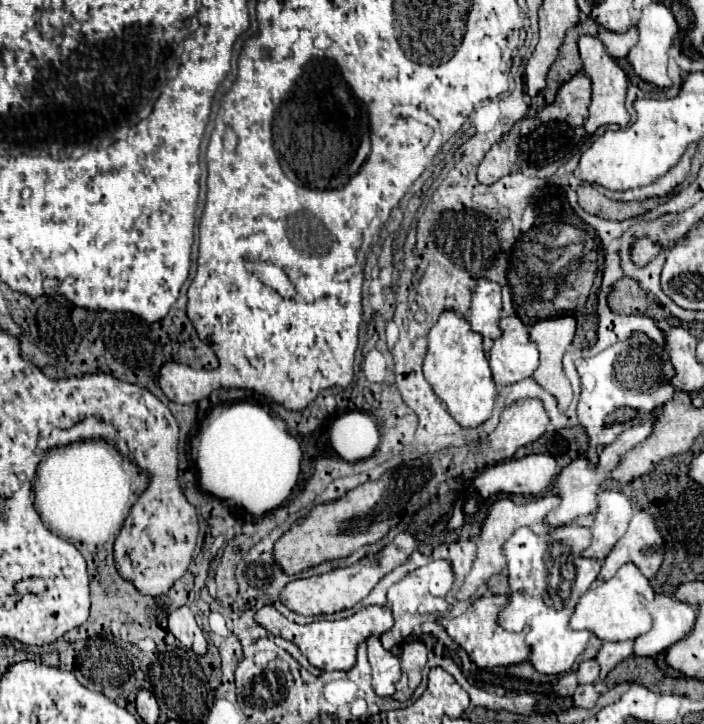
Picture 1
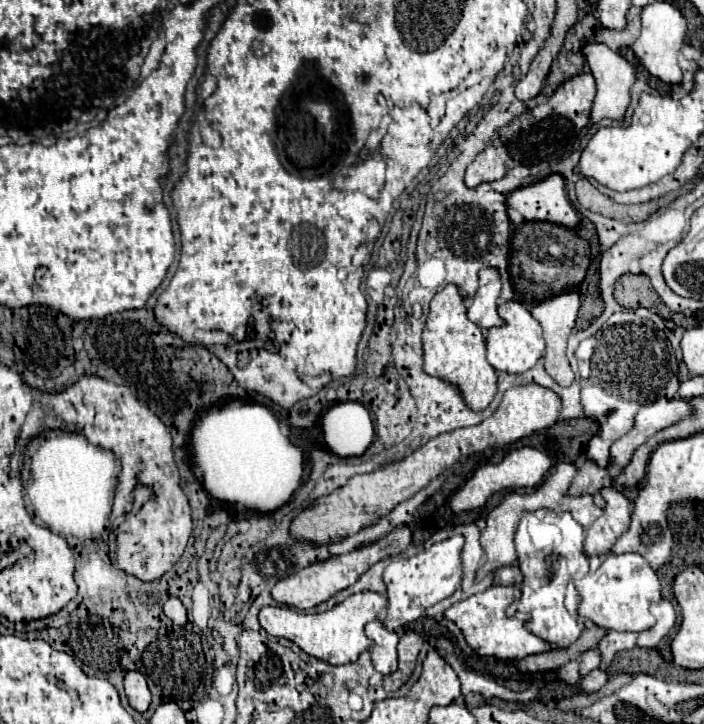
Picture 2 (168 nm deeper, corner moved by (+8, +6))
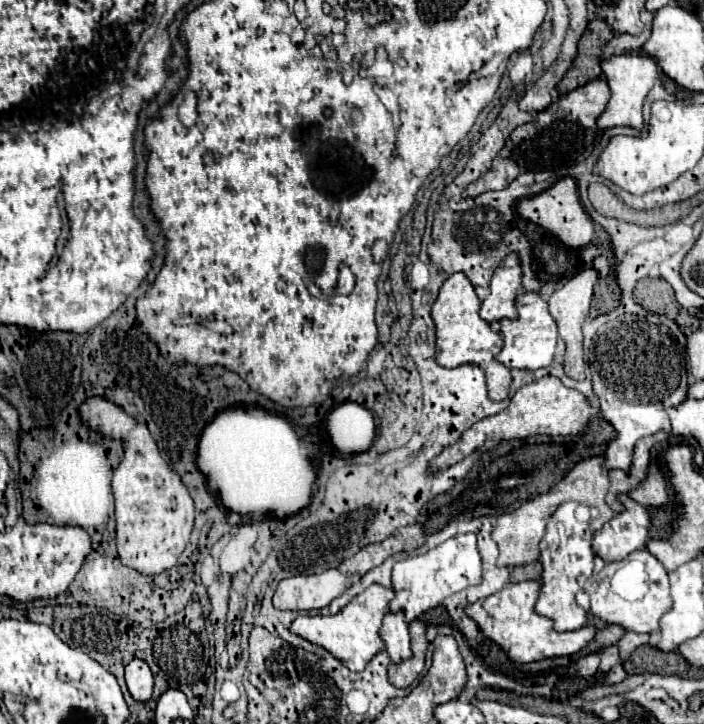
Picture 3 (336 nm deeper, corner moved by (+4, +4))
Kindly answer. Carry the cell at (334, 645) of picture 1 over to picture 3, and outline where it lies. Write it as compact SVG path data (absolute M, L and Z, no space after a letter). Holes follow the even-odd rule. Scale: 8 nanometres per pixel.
M380 584L368 586L362 594L358 594L346 608L342 608L338 614L332 616L298 616L290 630L302 638L306 638L312 644L318 644L326 648L332 656L336 656L340 662L344 662L354 672L362 672L366 664L384 648L384 642L380 638L380 624L386 614L386 608L390 600L394 598L392 588L384 588Z

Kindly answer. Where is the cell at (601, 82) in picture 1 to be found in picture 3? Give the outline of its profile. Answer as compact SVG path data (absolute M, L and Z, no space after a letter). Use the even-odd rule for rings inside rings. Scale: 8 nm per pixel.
M622 54L622 56L612 56L608 62L602 60L602 70L608 80L608 86L612 90L612 98L608 102L608 108L598 120L598 128L606 130L612 126L630 126L636 130L644 128L642 120L642 104L652 90L654 82L658 80L658 64L650 56L632 56L632 54Z

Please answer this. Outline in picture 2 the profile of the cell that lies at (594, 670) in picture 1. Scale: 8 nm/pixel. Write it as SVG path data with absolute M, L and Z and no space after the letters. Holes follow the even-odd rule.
M586 650L580 656L580 674L588 674L600 666L600 652L598 650Z

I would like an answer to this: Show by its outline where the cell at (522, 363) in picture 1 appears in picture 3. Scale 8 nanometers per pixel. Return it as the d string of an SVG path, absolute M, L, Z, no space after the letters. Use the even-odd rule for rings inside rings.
M522 292L516 300L518 318L508 320L504 318L500 322L500 332L504 336L504 348L500 352L500 362L508 368L526 368L526 370L538 370L544 366L550 366L554 360L556 340L558 340L558 326L548 310L548 302L540 298L538 292Z

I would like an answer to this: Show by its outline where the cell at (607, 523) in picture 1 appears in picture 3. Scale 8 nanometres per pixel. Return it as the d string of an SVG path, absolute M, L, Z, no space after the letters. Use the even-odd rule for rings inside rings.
M620 494L618 500L626 506L626 510L606 522L604 528L594 534L594 552L604 562L624 560L630 552L646 548L650 540L648 510L636 504L628 494Z

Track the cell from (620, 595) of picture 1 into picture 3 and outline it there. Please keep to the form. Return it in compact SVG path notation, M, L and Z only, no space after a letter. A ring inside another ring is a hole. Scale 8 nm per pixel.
M644 548L628 554L620 562L606 564L590 582L586 582L590 594L590 612L608 624L620 624L632 632L658 632L658 620L672 608L670 582L664 566Z

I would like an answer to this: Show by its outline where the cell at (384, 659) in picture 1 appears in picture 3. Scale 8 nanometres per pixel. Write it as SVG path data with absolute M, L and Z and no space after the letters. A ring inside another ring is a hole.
M388 612L384 616L382 628L380 628L380 636L386 644L386 652L390 654L392 662L402 662L406 658L412 656L410 650L410 632L408 632L408 624L404 620L404 612Z

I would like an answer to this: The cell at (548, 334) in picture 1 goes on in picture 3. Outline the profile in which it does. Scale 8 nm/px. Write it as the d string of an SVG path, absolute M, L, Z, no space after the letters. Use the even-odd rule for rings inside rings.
M584 268L580 272L576 272L568 282L564 282L558 290L554 290L554 294L548 298L550 304L550 312L554 316L554 320L558 322L558 332L560 338L566 342L566 358L564 358L564 370L570 378L574 380L584 380L584 350L582 350L582 324L588 316L588 308L592 302L592 294L594 294L594 284L598 280L598 272L594 268Z

